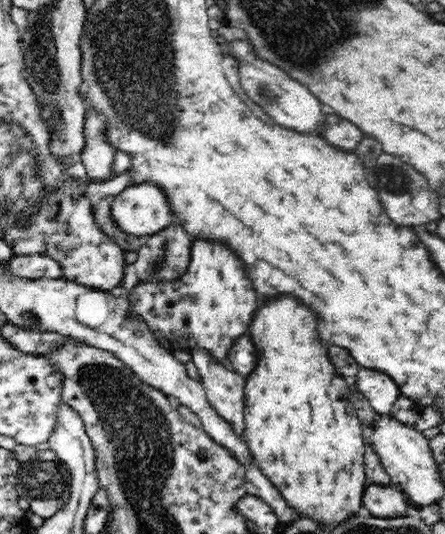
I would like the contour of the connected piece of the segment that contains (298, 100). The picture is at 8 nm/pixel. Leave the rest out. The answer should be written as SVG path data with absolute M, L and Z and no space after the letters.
M234 41L229 45L230 54L239 62L242 89L258 107L262 108L262 111L270 116L270 119L284 128L321 135L319 127L323 115L326 114L322 101L319 101L305 85L294 81L285 71L258 57L258 53L254 52L254 45L249 41Z

